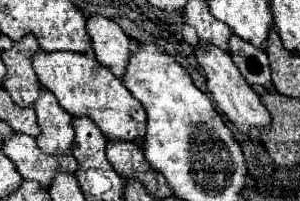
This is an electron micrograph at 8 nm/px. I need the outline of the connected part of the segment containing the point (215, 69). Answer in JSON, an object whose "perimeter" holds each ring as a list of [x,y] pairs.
{"perimeter":[[[197,46],[195,48],[195,56],[199,60],[199,64],[203,66],[205,70],[205,78],[207,78],[207,88],[217,104],[217,108],[229,118],[229,122],[233,122],[245,136],[251,136],[251,128],[255,130],[263,130],[269,126],[271,122],[271,116],[267,112],[267,108],[263,106],[261,98],[257,96],[255,90],[251,90],[251,86],[243,80],[239,68],[235,66],[235,62],[231,60],[229,54],[225,54],[221,48],[215,48],[215,46]]]}

